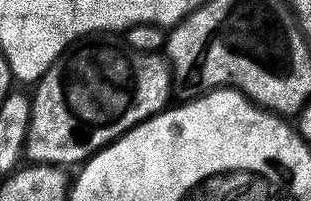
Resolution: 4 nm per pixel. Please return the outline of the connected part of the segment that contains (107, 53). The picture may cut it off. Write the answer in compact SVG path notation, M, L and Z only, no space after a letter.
M87 38L82 42L77 42L67 49L58 59L55 60L53 66L46 71L39 81L34 85L35 92L31 94L31 118L28 126L27 140L24 148L24 159L28 163L36 164L57 164L60 166L68 166L67 164L81 164L89 160L95 153L101 151L107 144L119 140L129 130L133 130L141 122L158 116L163 109L168 107L171 96L171 86L173 88L173 68L167 63L166 55L159 52L142 52L141 50L133 50L127 47L126 43L119 38Z

